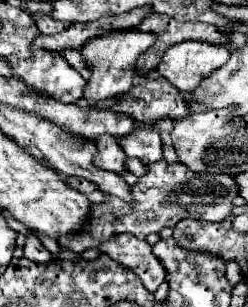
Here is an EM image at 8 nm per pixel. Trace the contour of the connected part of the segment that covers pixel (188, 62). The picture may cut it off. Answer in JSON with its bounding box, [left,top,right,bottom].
[158,41,230,91]

